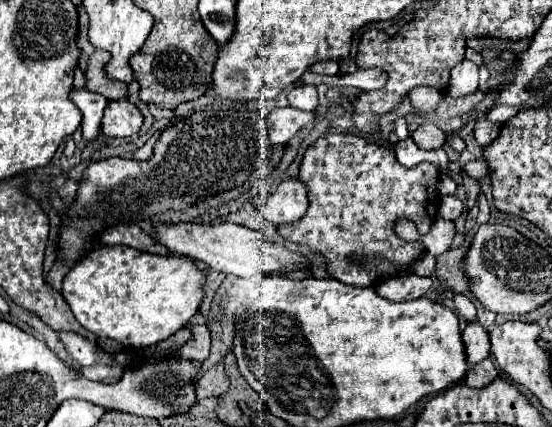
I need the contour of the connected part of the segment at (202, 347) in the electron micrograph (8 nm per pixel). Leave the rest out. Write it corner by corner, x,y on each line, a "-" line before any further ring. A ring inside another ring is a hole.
194,325
194,339
188,341
176,357
184,357
184,359
198,359
198,361
206,361
208,353
210,353
210,331
206,325

